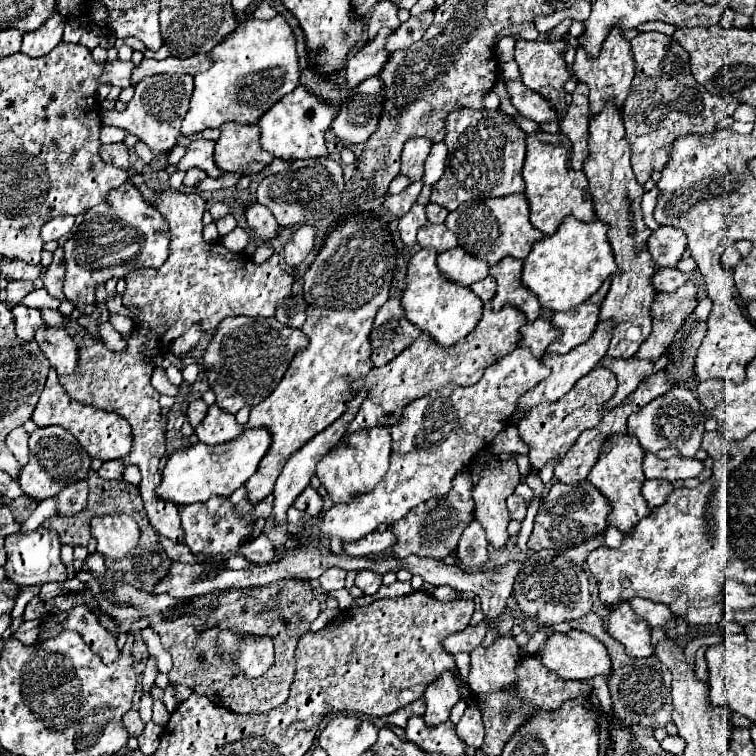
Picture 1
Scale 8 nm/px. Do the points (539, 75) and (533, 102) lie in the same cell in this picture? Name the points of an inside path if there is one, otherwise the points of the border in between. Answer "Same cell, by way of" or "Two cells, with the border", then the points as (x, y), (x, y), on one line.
Two cells, with the border (522, 82), (531, 91), (536, 91), (543, 95), (554, 107), (554, 110), (559, 112), (560, 116)

